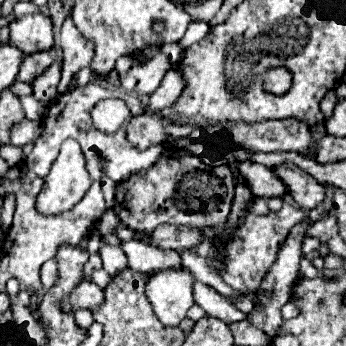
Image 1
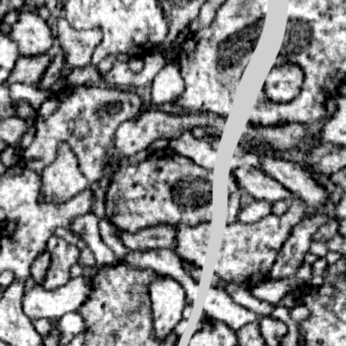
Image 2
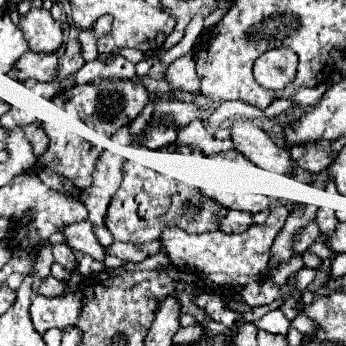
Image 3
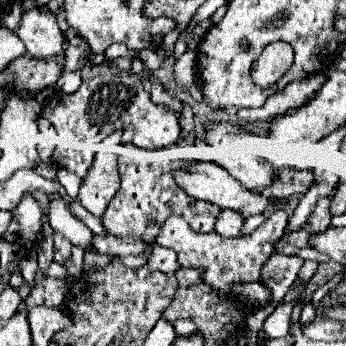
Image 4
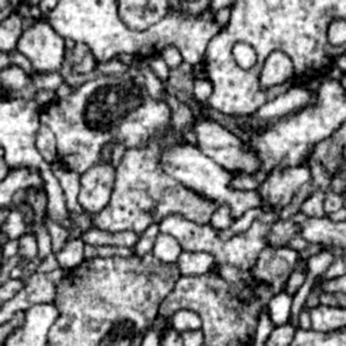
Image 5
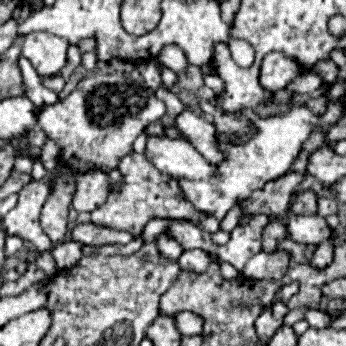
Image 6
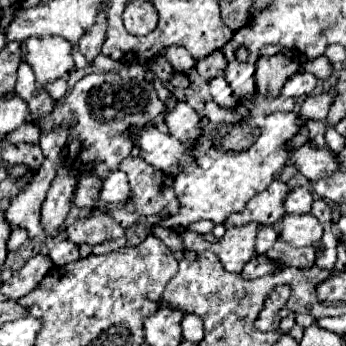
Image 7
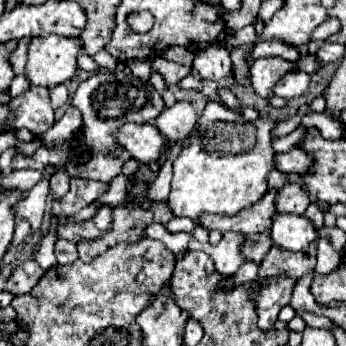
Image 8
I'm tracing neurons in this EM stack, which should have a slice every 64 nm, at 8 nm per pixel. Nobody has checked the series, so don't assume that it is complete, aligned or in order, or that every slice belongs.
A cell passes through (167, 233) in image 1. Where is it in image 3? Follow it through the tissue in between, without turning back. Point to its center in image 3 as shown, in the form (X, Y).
(136, 253)

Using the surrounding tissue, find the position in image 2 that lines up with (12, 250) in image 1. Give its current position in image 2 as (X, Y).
(5, 248)

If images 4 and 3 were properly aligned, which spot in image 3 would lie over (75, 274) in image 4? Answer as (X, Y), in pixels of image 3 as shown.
(74, 273)

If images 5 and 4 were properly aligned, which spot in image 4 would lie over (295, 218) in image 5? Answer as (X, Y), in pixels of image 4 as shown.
(294, 227)

